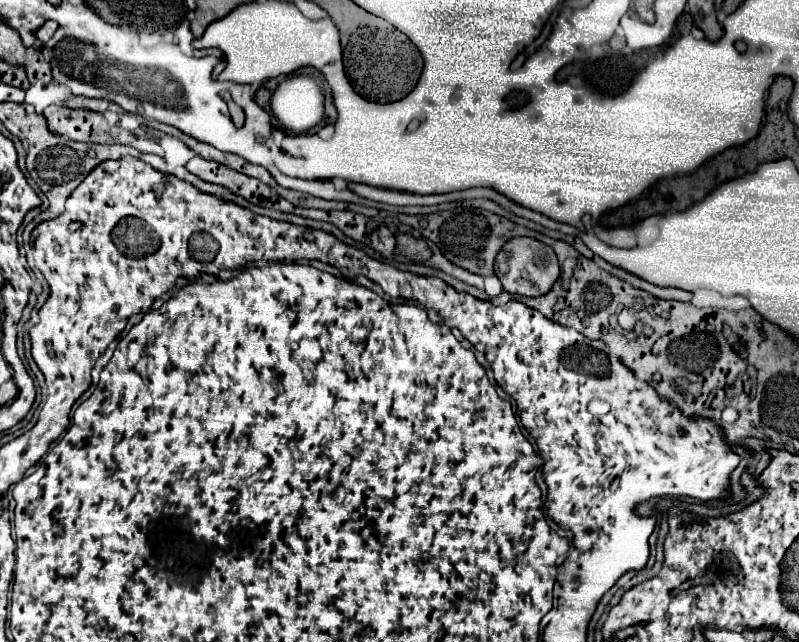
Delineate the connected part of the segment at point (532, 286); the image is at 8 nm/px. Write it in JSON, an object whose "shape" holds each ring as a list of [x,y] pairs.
{"shape":[[[512,238],[504,244],[504,248],[498,252],[496,262],[496,276],[500,278],[504,290],[508,294],[518,294],[518,296],[542,296],[546,294],[552,284],[560,276],[560,266],[554,250],[534,238]]]}

